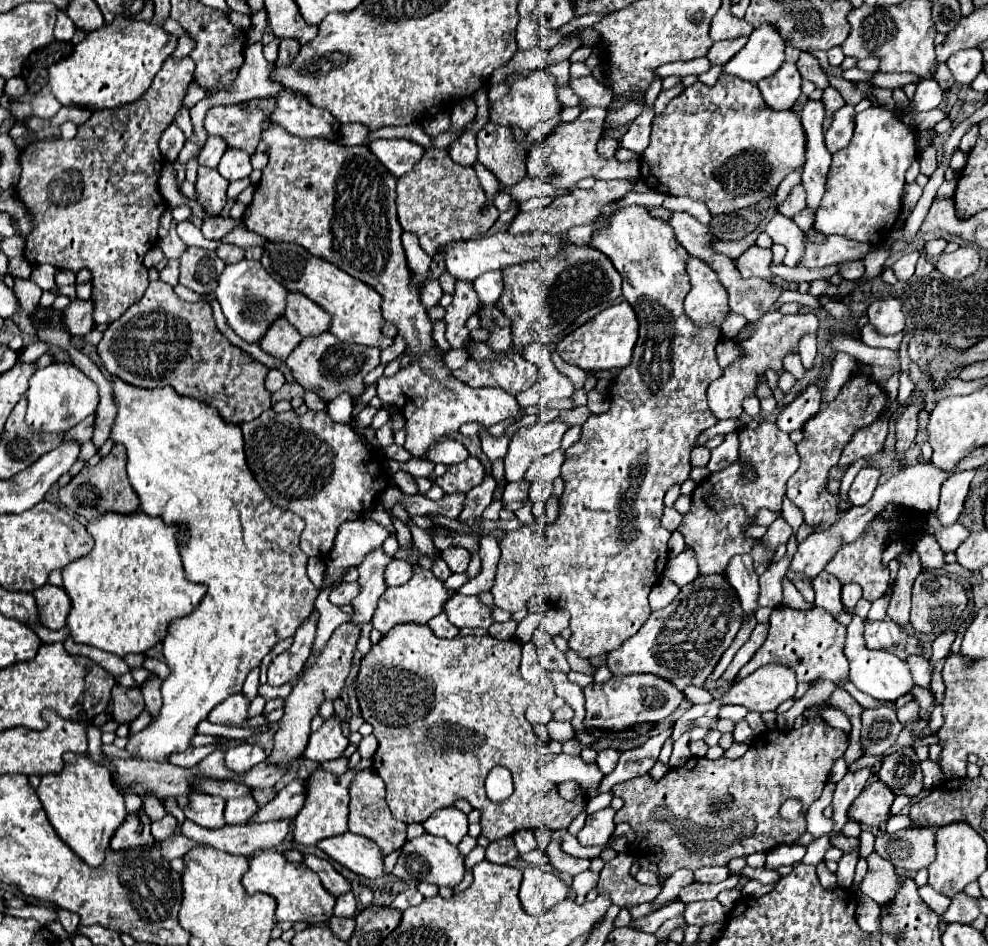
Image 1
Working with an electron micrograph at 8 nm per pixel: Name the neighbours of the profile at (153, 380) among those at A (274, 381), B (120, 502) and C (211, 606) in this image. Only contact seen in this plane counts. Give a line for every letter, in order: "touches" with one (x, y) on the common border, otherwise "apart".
A: touches (264, 383)
B: apart
C: touches (179, 394)

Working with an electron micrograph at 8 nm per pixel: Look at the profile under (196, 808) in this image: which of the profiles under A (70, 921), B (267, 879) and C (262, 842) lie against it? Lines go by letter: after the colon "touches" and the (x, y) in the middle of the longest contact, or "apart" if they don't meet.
A: apart
B: apart
C: touches (204, 826)

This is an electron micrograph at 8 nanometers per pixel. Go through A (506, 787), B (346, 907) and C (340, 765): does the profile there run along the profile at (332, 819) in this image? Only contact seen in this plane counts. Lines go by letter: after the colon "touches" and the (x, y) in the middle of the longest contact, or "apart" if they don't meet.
A: apart
B: apart
C: touches (332, 772)

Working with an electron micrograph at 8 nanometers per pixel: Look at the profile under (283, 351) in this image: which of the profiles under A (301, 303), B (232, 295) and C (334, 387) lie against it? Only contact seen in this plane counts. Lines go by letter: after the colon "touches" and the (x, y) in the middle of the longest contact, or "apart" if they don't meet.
A: touches (292, 326)
B: touches (269, 326)
C: touches (294, 348)

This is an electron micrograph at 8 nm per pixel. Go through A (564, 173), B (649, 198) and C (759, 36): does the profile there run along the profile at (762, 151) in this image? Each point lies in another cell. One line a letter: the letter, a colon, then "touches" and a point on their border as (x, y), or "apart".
A: touches (639, 169)
B: touches (658, 191)
C: touches (740, 78)

